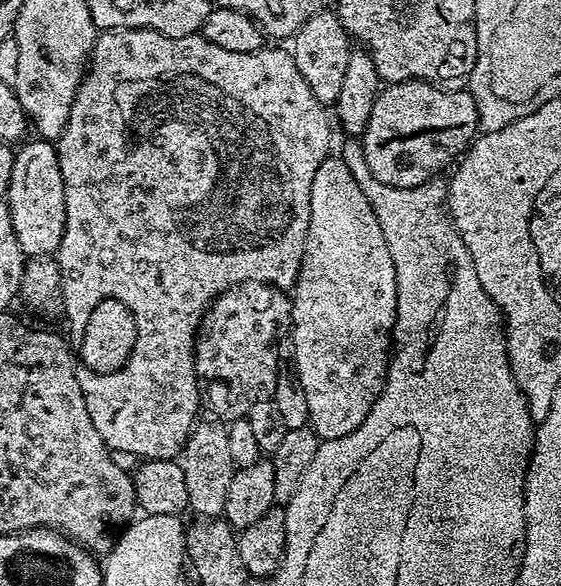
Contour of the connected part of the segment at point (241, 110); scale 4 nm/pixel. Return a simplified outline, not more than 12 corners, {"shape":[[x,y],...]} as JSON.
{"shape":[[101,30],[55,140],[94,429],[201,399],[196,334],[292,289],[330,111],[291,50]]}

